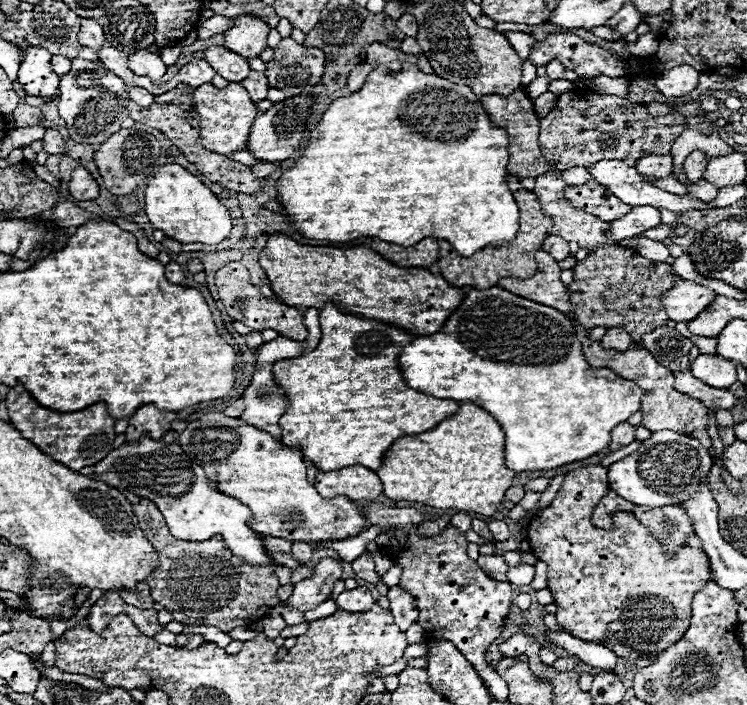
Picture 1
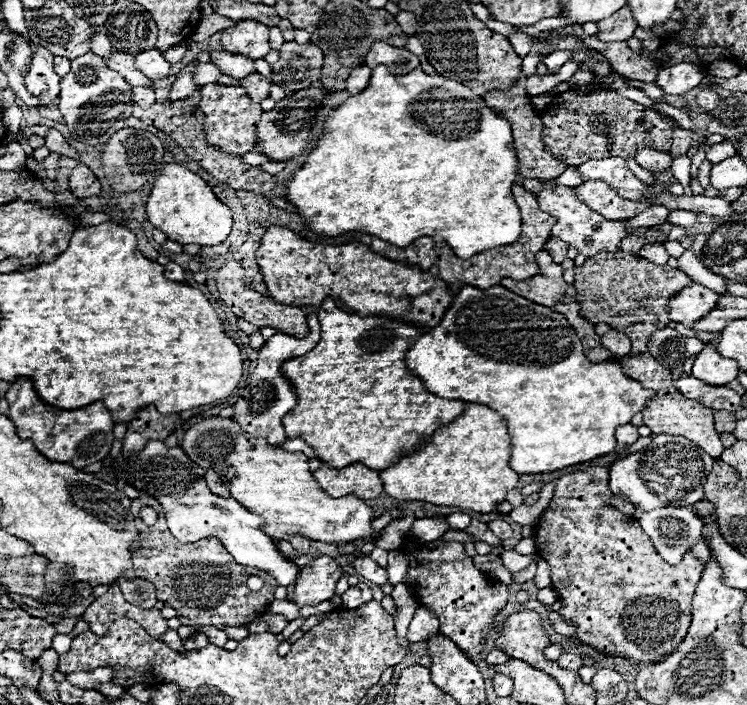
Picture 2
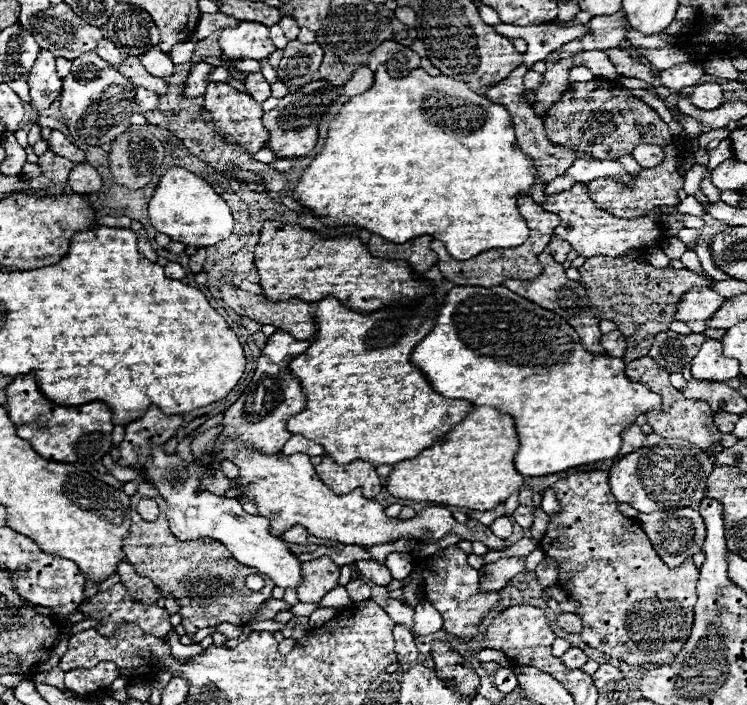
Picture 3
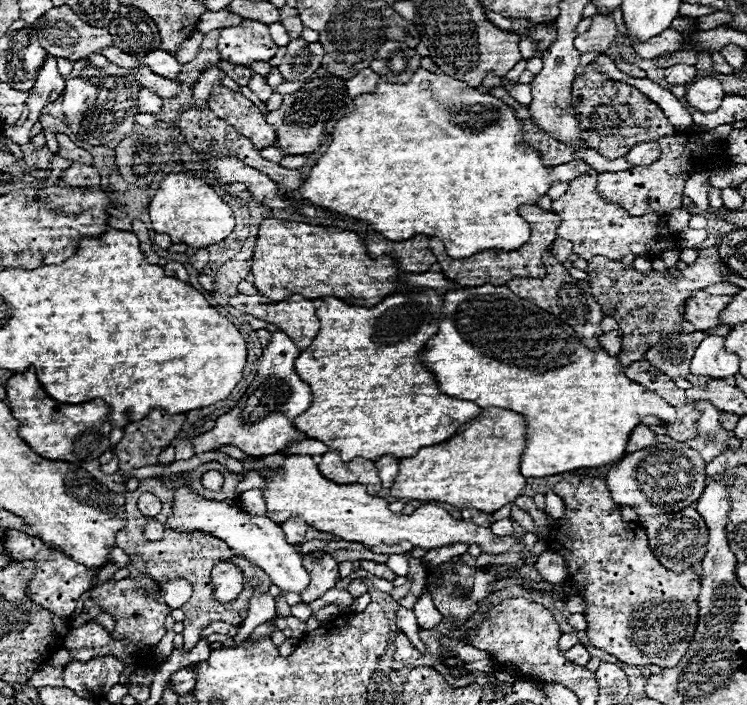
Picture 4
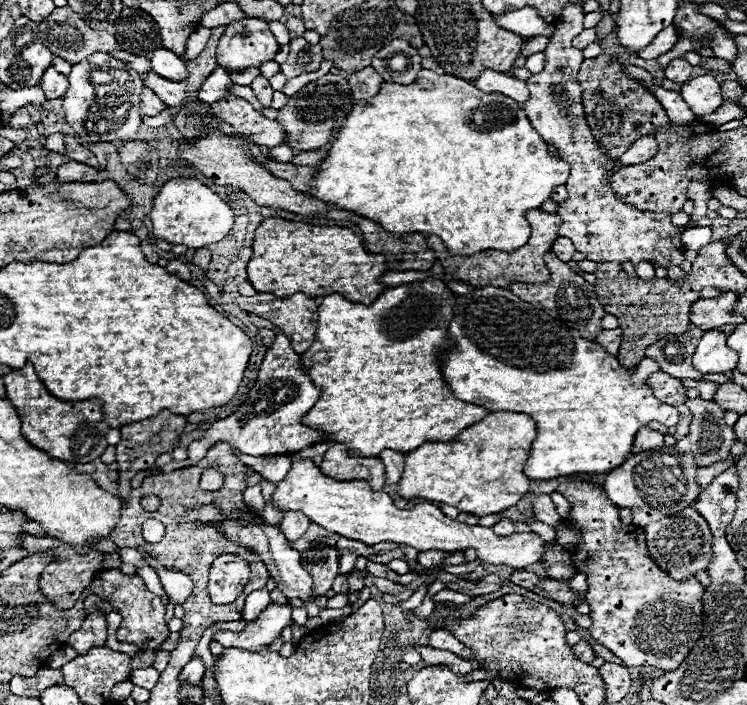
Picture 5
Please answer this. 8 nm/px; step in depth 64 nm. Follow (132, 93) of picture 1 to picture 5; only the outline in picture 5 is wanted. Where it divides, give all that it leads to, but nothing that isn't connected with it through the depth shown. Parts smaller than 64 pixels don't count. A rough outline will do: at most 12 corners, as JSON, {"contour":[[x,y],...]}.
{"contour":[[150,88],[142,90],[140,108],[158,116],[166,108]]}

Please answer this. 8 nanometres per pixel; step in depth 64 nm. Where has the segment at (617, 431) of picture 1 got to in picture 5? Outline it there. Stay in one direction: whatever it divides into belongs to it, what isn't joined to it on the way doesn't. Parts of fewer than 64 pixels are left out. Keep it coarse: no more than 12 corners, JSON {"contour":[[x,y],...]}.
{"contour":[[644,426],[632,454],[664,448],[664,434]]}

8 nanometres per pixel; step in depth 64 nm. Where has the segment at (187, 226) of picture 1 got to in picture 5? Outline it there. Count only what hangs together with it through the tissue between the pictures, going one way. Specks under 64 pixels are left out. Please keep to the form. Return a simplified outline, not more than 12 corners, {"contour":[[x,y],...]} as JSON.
{"contour":[[194,178],[168,180],[150,218],[156,238],[204,248],[232,208]]}

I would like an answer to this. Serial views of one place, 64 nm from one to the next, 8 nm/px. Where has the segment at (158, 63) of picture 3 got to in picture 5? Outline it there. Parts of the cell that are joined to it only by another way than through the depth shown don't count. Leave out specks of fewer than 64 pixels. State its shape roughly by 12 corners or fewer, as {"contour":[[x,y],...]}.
{"contour":[[154,50],[152,70],[162,78],[182,82],[186,62],[178,54]]}

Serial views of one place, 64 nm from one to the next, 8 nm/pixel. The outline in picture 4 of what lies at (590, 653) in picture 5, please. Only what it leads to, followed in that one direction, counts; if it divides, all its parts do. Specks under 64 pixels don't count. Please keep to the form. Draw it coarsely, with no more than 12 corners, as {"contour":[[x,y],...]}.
{"contour":[[582,644],[566,652],[574,664],[586,666],[592,656]]}

